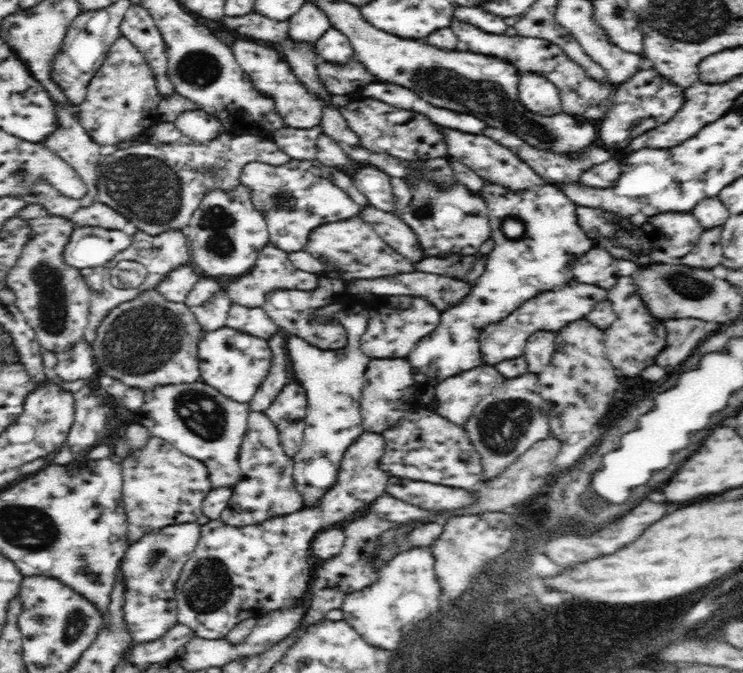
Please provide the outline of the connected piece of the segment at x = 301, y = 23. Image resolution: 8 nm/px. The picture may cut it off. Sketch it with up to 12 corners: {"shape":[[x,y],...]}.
{"shape":[[308,1],[289,22],[289,38],[314,49],[331,28],[322,9]]}

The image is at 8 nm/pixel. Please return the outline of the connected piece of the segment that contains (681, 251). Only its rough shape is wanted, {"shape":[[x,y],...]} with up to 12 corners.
{"shape":[[692,212],[641,217],[653,247],[672,258],[695,248],[704,227]]}

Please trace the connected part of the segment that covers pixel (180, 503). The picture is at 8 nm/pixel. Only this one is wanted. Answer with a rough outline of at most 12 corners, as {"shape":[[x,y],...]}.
{"shape":[[151,436],[119,466],[128,544],[196,522],[206,464]]}

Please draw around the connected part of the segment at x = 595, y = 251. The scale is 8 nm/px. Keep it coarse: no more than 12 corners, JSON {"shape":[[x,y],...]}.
{"shape":[[592,248],[572,272],[578,282],[606,290],[622,277],[618,259]]}

